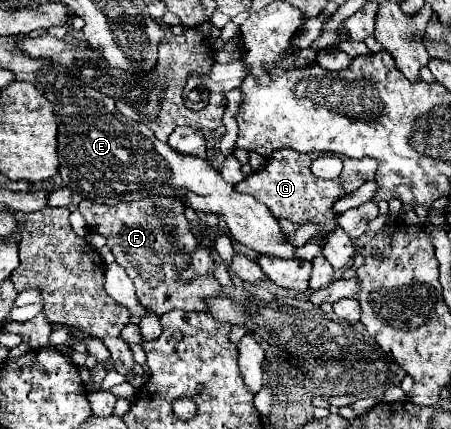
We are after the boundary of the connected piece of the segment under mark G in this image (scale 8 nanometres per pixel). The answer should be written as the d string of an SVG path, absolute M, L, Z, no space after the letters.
M292 149L274 151L268 157L266 167L262 171L256 171L254 175L246 177L242 183L238 183L236 191L252 195L260 203L264 203L276 217L288 217L288 221L292 221L292 223L298 223L298 225L302 225L306 221L322 223L324 231L318 237L324 239L328 235L330 227L338 227L336 225L336 213L332 213L334 201L338 201L338 197L342 197L342 195L356 191L366 181L374 179L376 161L374 159L350 159L350 157L345 157L342 154L333 153L342 160L343 169L340 177L328 181L328 179L314 177L312 171L310 171L312 161L321 155L324 155L324 153L298 153L298 151L292 151Z

